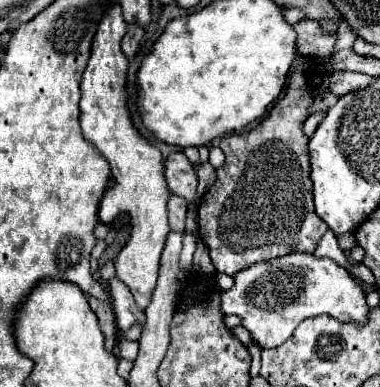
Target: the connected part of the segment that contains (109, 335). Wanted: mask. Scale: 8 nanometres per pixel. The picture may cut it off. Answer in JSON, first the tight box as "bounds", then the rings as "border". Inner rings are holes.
{"bounds":[88,297,118,351],"border":[[[90,297],[88,301],[90,301],[90,307],[92,307],[92,311],[96,313],[96,317],[100,321],[100,329],[104,333],[104,347],[108,351],[112,351],[112,347],[118,341],[118,327],[116,327],[116,319],[114,319],[112,305],[110,303],[100,303],[94,297]]]}

